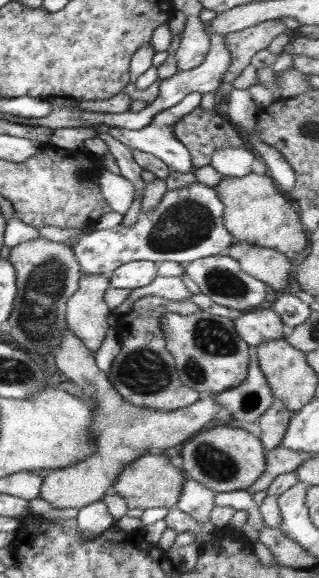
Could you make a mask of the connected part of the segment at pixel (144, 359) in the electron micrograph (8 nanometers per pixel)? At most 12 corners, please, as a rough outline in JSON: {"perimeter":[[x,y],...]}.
{"perimeter":[[156,295],[116,315],[119,354],[107,375],[137,407],[181,409],[199,392],[181,383],[165,347],[165,313],[201,309]]}

